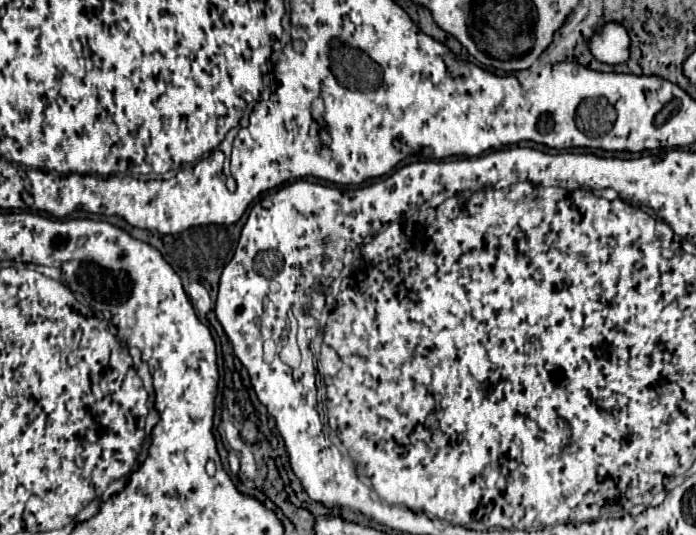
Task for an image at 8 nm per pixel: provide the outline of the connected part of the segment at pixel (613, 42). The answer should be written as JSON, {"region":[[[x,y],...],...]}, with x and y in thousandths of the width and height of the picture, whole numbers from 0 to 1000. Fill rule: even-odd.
{"region":[[[876,45],[868,49],[859,64],[853,64],[848,90],[856,112],[871,116],[871,120],[894,120],[902,108],[902,86],[905,71],[899,64],[897,49]]]}

